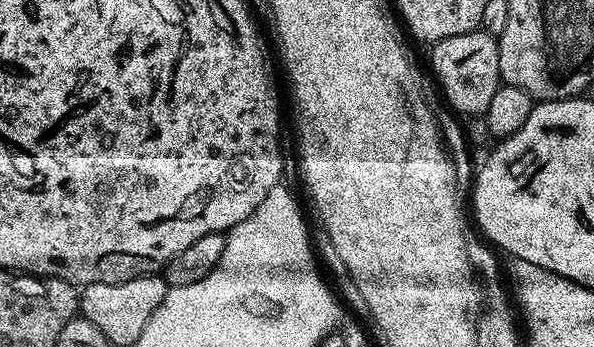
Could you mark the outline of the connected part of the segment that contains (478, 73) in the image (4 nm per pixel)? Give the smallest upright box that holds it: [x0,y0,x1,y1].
[431,29,503,116]

